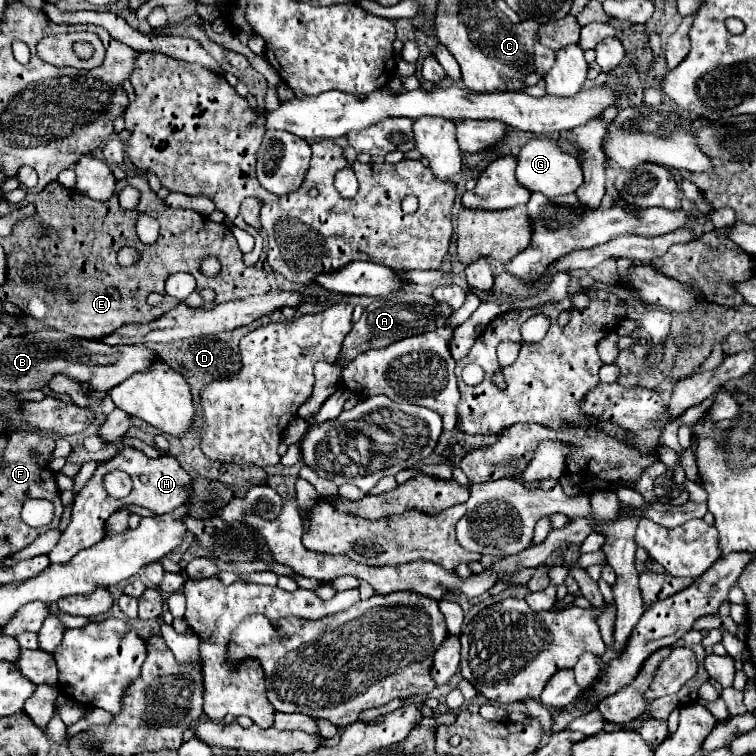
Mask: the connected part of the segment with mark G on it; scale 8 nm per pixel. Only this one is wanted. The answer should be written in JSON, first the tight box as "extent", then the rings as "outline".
{"extent":[516,138,584,196],"outline":[[[532,138],[518,154],[518,168],[516,168],[518,182],[528,188],[530,192],[542,192],[546,196],[560,196],[572,194],[584,182],[582,166],[576,156],[568,156],[554,138]]]}

